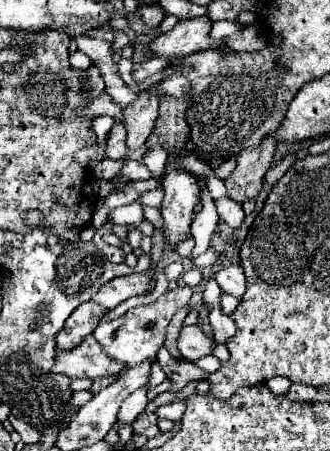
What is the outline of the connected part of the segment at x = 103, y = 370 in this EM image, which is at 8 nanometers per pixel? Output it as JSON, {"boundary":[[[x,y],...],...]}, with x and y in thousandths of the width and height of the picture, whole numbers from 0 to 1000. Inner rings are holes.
{"boundary":[[[267,743],[255,761],[236,765],[230,774],[206,783],[176,778],[170,809],[158,823],[194,827],[218,840],[248,840],[248,836],[309,840],[327,831],[358,831],[370,818],[376,809],[364,809],[364,800],[339,800],[339,792],[315,783],[303,761],[279,743]]]}

